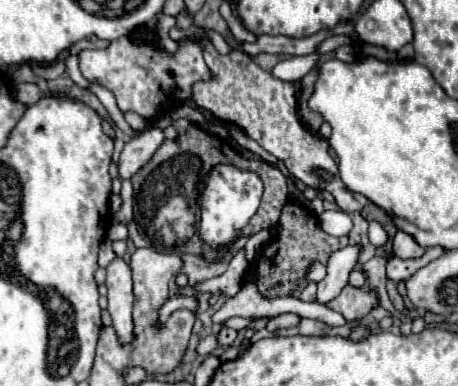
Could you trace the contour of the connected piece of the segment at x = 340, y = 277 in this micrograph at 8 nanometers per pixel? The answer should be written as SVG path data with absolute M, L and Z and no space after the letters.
M345 246L331 254L329 264L327 264L327 276L325 276L325 280L321 280L317 284L319 286L319 290L317 290L319 304L327 304L335 296L339 296L339 292L347 286L349 272L355 268L357 258L359 258L357 246Z

